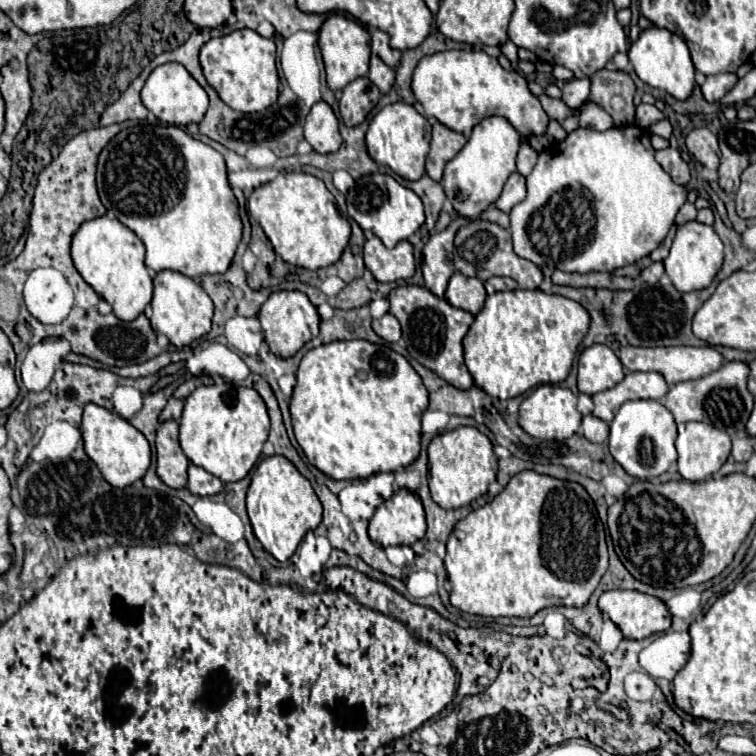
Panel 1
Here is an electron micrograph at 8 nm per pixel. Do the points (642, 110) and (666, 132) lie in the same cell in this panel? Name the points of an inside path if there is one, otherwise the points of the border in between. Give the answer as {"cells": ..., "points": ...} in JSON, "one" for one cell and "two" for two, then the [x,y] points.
{"cells":"two","points":[[648,130],[651,125],[654,125],[655,123],[662,121],[666,117]]}

